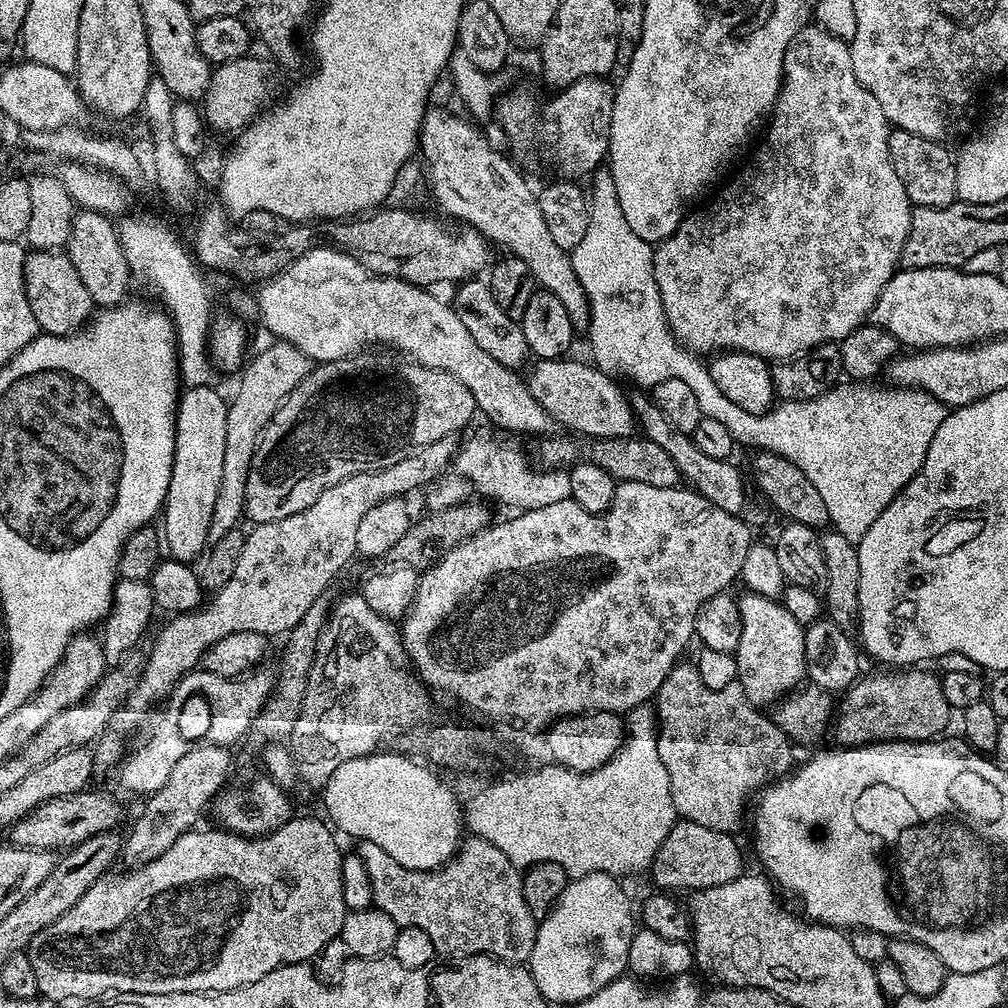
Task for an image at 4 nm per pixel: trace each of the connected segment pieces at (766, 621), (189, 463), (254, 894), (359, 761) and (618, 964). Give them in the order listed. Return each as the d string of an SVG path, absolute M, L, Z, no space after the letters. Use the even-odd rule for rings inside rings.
M745 591L739 597L740 617L742 618L742 638L738 638L735 650L738 682L748 701L761 710L775 705L789 693L795 692L806 680L806 650L804 649L805 625L794 622L790 610L786 610L779 599L762 597L762 595Z
M216 386L185 387L178 396L174 462L162 509L162 544L171 559L186 565L203 556L210 544L210 522L222 483L228 405L226 396Z
M293 815L278 830L269 832L266 836L249 838L238 836L234 832L200 832L193 830L182 834L166 854L154 858L149 864L133 867L124 872L109 871L58 922L46 926L35 936L26 951L32 959L34 972L38 974L38 993L46 991L54 1002L68 1002L71 996L92 996L103 992L105 988L119 991L127 988L134 994L174 994L175 992L229 992L235 988L246 986L250 982L258 982L258 978L266 978L270 970L278 970L283 964L303 964L315 961L323 953L331 940L339 937L348 917L350 909L343 900L343 860L344 856L336 845L337 833L323 819L316 816Z
M388 751L350 759L336 768L322 792L329 823L341 835L380 846L400 865L404 862L400 856L428 856L431 852L441 852L449 862L459 851L464 834L461 801L434 773L437 771ZM432 792L440 796L440 808L432 804Z
M594 872L573 879L549 909L548 915L539 921L530 971L538 990L549 1005L577 1006L625 975L628 955L632 949L632 936L638 930L638 920L632 917L632 900L620 884L623 883L608 872Z

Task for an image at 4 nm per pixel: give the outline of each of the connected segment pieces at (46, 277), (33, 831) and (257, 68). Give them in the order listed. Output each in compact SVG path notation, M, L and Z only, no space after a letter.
M29 251L24 258L24 281L26 299L30 301L30 311L34 314L41 333L71 336L91 321L94 305L90 290L86 290L82 278L78 278L78 270L74 270L70 258L63 251Z
M104 792L70 793L62 798L54 798L38 806L30 814L13 824L10 829L11 843L18 848L39 848L41 850L72 850L84 846L87 840L95 838L99 832L112 832L124 820L124 808L112 796Z
M249 54L234 62L218 64L212 68L212 76L202 97L203 123L209 129L212 127L216 132L239 133L240 129L255 120L265 105L273 99L268 68L262 61L255 60L254 56Z

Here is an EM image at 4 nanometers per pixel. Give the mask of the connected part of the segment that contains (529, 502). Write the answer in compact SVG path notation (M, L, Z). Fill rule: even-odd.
M480 432L474 435L465 444L463 441L453 460L453 469L455 475L465 479L473 491L479 491L488 498L495 497L498 501L516 508L514 510L528 511L530 509L541 509L564 498L564 476L561 471L539 470L540 472L538 472L530 468L525 454L516 443L500 440L488 432Z

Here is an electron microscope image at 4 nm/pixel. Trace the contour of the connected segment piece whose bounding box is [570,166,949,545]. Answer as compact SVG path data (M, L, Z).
M601 166L591 173L591 180L586 234L582 242L572 248L570 255L574 274L578 274L578 282L582 282L582 290L586 290L588 299L586 335L592 347L591 359L594 364L610 377L625 376L633 380L635 387L640 390L651 390L658 386L658 382L678 378L678 382L694 390L700 415L715 418L720 425L726 426L737 445L745 444L751 450L773 452L794 462L794 466L798 466L798 470L802 470L802 474L814 482L818 494L822 494L822 502L826 502L826 510L830 510L834 531L845 536L851 544L859 544L866 530L874 526L878 514L882 514L882 510L886 510L892 499L908 485L910 478L918 474L926 458L926 450L930 450L934 434L948 417L949 409L921 388L871 388L872 384L868 382L841 382L818 398L780 400L762 414L750 414L750 410L742 410L742 406L730 402L730 398L718 390L714 378L710 378L708 373L708 364L700 361L703 359L697 353L688 351L668 329L668 319L658 294L658 282L654 278L653 245L638 238L638 234L630 230L626 217L622 215L622 206L618 206L618 190L614 190L611 172Z

